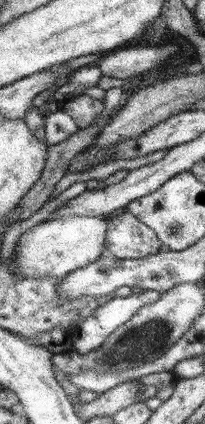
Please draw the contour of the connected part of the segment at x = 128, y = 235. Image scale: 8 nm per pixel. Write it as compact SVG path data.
M124 211L107 215L105 251L118 259L138 259L158 253L161 242L134 215Z

